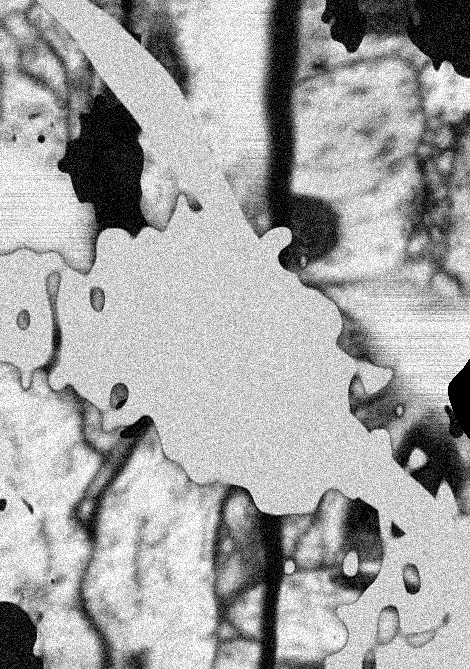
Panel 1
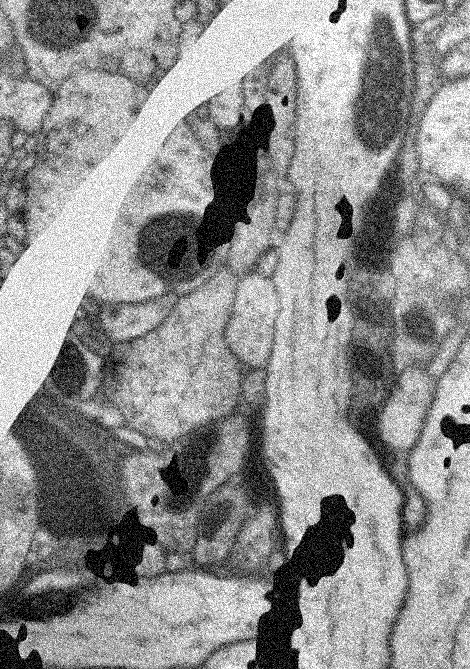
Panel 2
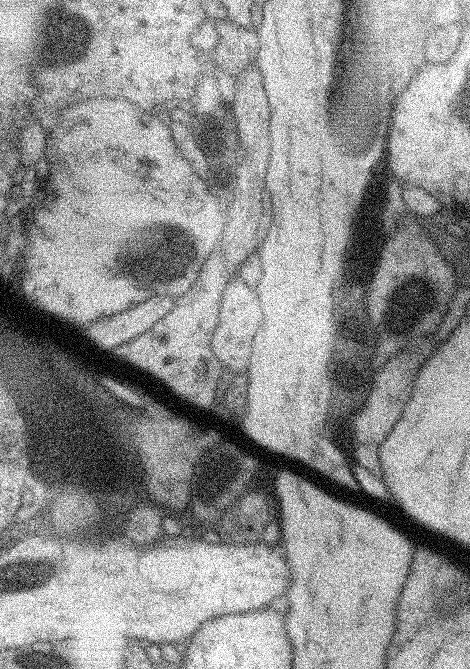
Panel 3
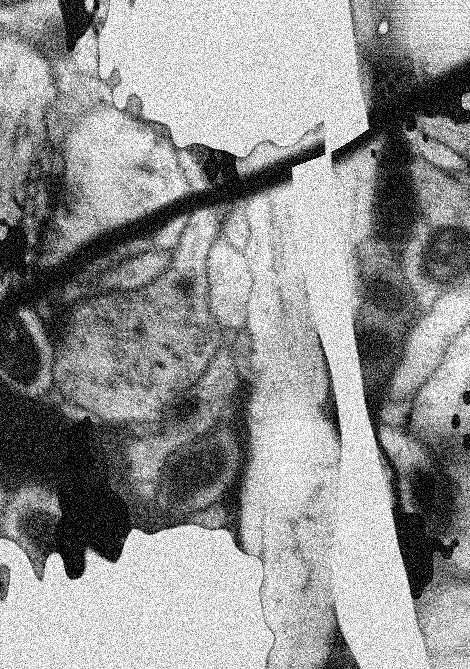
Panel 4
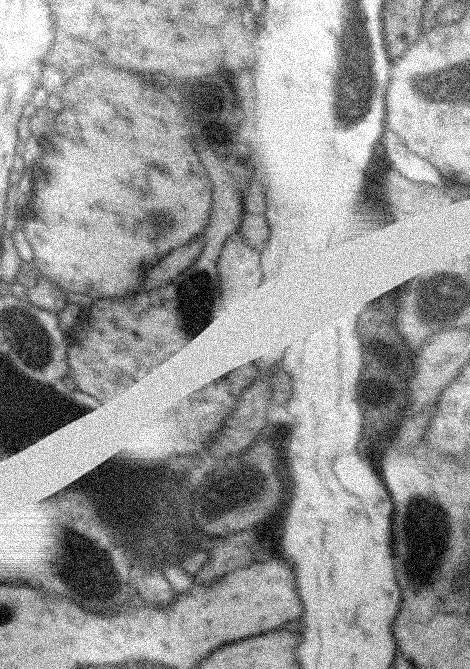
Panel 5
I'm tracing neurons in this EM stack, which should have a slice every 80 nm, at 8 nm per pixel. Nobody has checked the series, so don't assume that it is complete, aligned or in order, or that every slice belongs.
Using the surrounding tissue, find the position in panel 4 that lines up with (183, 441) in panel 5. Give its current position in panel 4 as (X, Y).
(157, 410)

